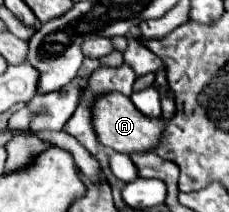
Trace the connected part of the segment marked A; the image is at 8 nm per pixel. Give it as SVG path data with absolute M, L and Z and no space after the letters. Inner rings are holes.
M115 91L109 95L101 95L101 99L97 99L93 123L95 123L99 141L105 147L109 147L117 153L125 153L125 155L155 151L161 145L161 137L163 137L163 131L167 125L167 121L163 117L143 115L129 97L125 97L123 93L115 93Z

